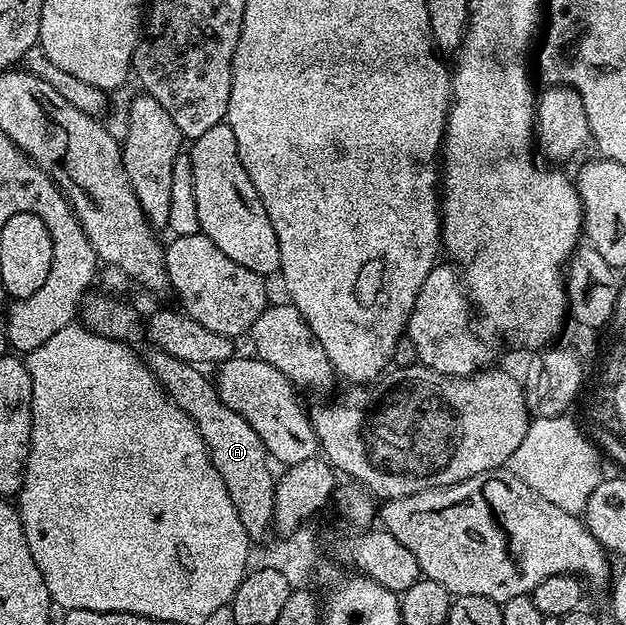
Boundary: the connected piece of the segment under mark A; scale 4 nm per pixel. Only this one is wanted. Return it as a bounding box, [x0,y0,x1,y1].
[145,349,277,544]

